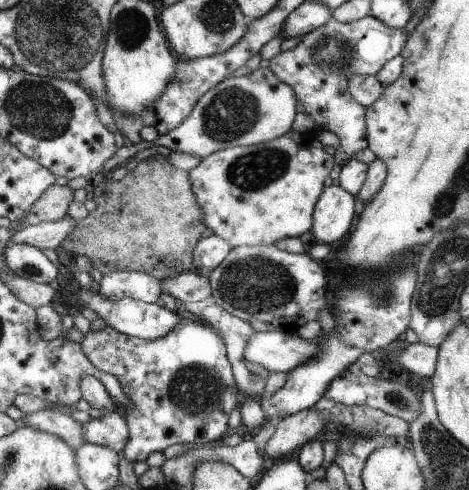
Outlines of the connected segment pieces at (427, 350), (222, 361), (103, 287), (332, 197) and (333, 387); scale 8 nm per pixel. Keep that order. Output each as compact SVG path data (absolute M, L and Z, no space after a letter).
M410 344L396 359L402 370L431 380L438 367L439 346Z
M184 318L170 330L170 334L154 340L127 336L106 325L96 332L90 329L81 343L88 360L91 360L97 370L115 375L134 405L132 408L119 405L117 409L131 429L131 439L122 454L133 465L137 461L146 461L152 452L163 452L172 445L186 444L194 447L198 444L214 444L224 436L226 430L230 430L228 414L238 406L238 390L232 376L230 358L226 358L226 346L220 332L216 332L206 321L195 321Z
M126 270L104 274L100 280L100 294L108 300L134 298L144 303L156 303L163 290L162 282L150 274Z
M328 186L315 205L311 233L317 244L334 244L344 238L354 220L354 196L340 186Z
M354 364L344 370L342 376L336 376L332 380L332 384L328 384L328 390L323 397L330 398L334 402L338 402L347 406L360 405L368 406L372 409L378 409L390 416L396 416L404 420L408 425L414 422L420 412L422 412L422 400L417 395L418 393L406 384L400 383L397 379L393 379L390 376L381 378L369 378L362 373L360 368L356 368Z

